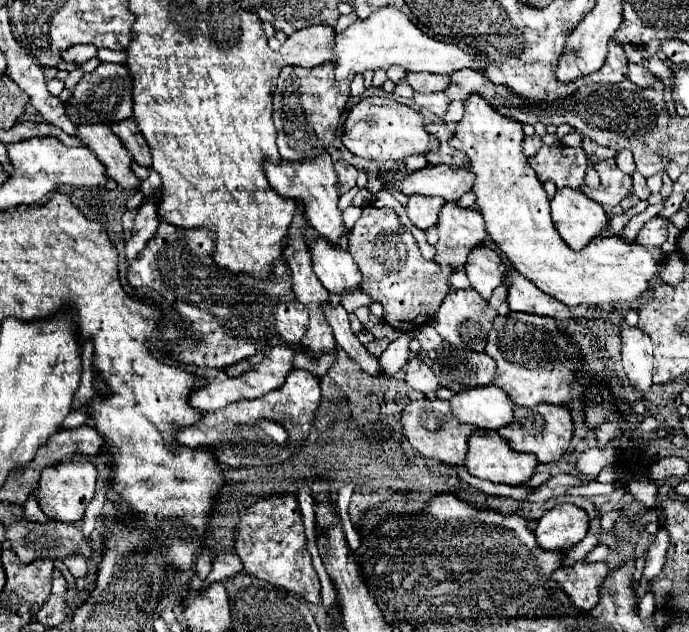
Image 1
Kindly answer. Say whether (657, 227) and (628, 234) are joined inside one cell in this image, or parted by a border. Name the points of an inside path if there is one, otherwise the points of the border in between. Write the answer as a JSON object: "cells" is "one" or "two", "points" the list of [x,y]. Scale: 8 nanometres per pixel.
{"cells":"two","points":[[634,242],[635,237],[638,235],[638,232],[640,231],[640,228],[645,223]]}

